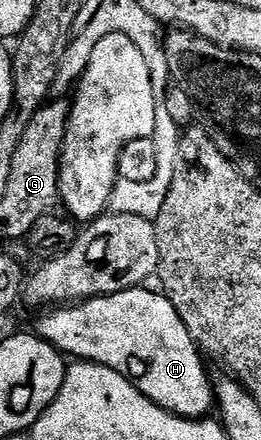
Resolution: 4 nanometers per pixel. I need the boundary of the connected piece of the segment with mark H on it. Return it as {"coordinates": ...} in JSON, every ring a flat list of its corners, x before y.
{"coordinates":[[137,287,109,293,106,297,91,297,88,301,73,303,67,307,52,307,40,317,34,326,35,332,43,341,48,341,61,353,84,363,105,365,118,375,128,378,133,387,146,399,150,399,167,413,175,417,204,419,209,416,208,408,214,405,214,385,208,382,208,373,204,370,205,358,196,348,194,339,182,323,174,303,163,292]]}

